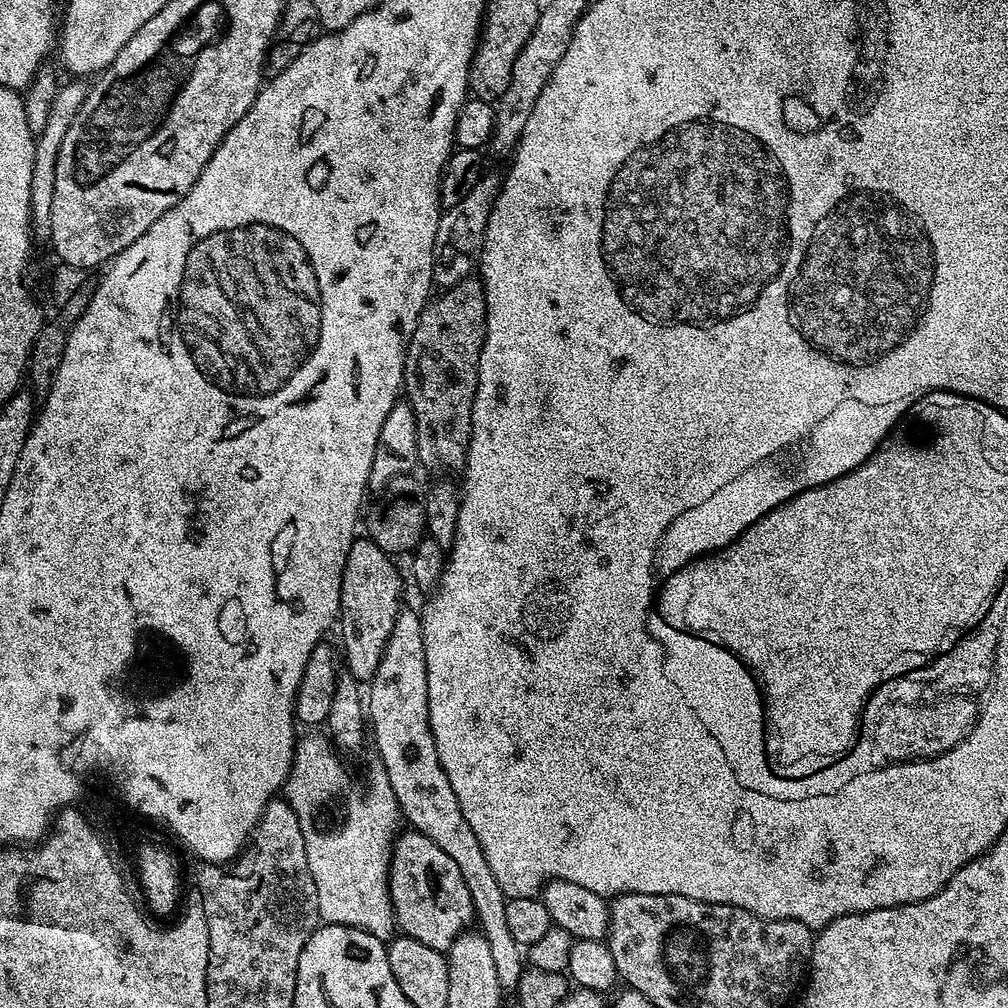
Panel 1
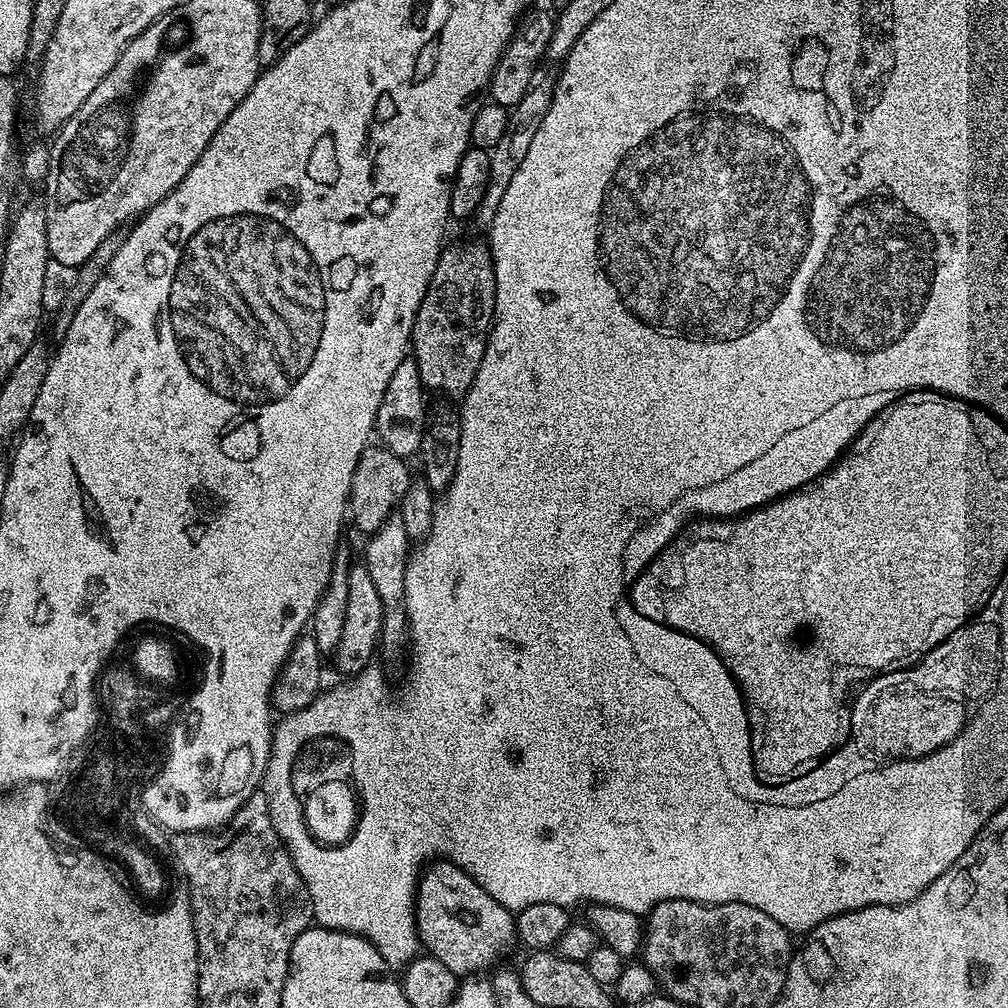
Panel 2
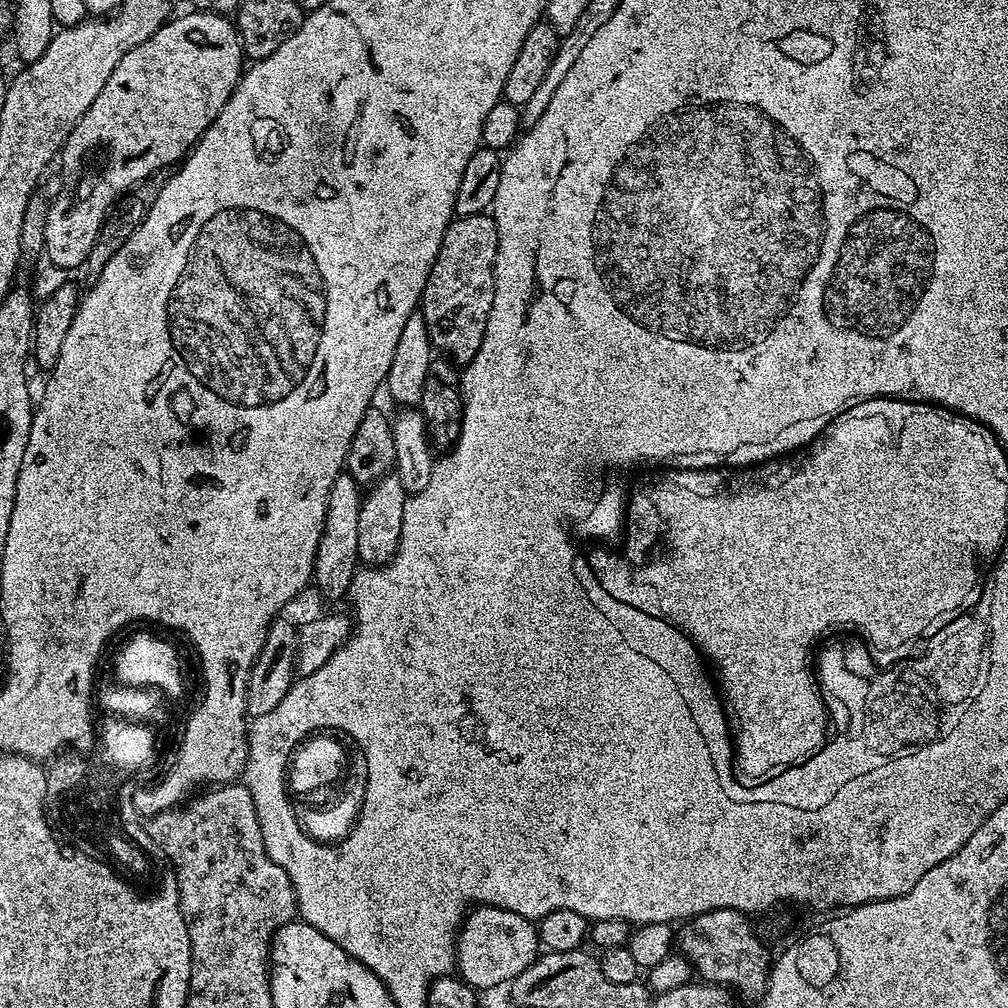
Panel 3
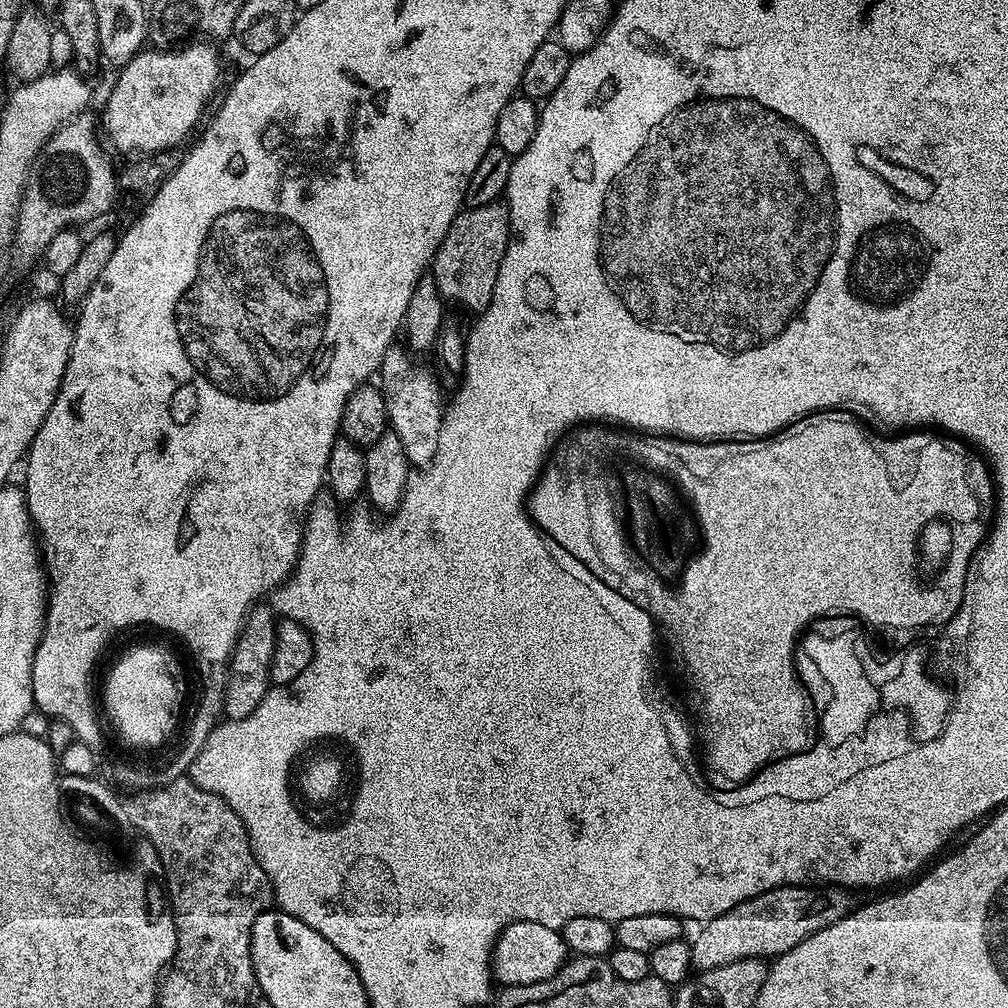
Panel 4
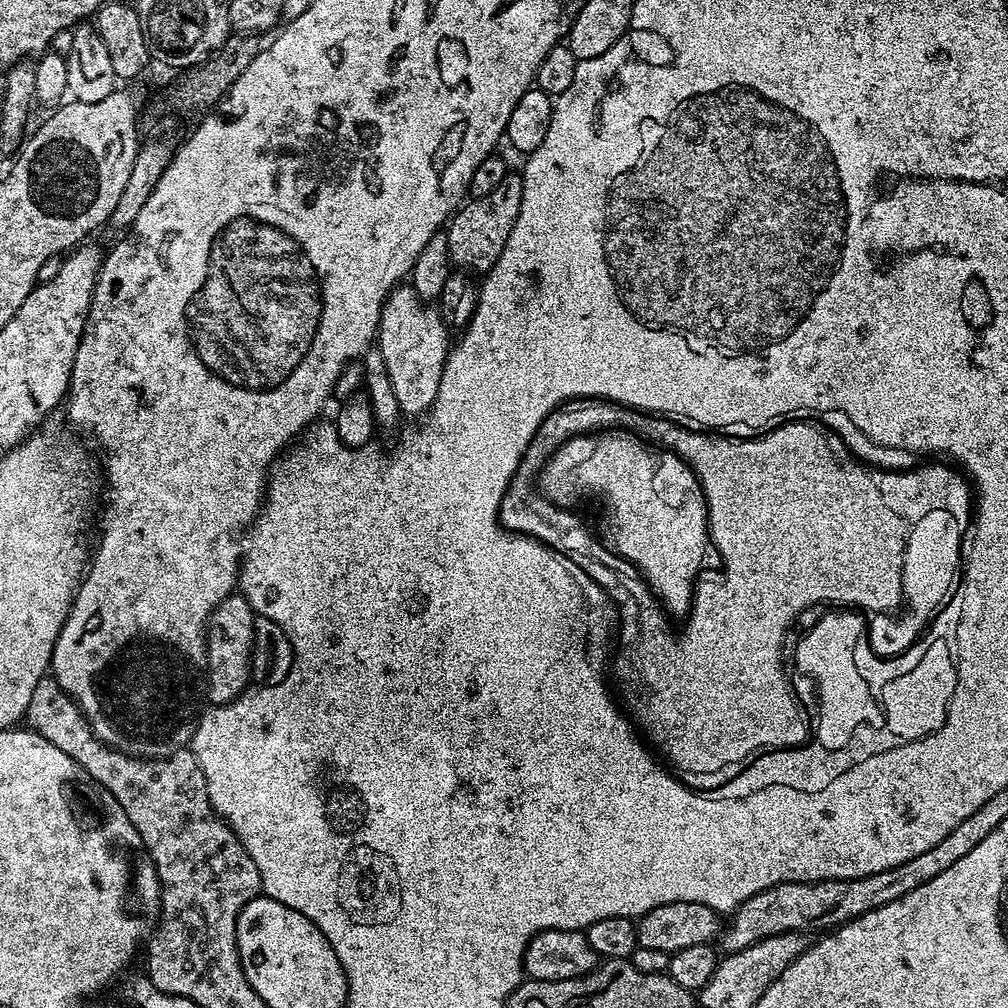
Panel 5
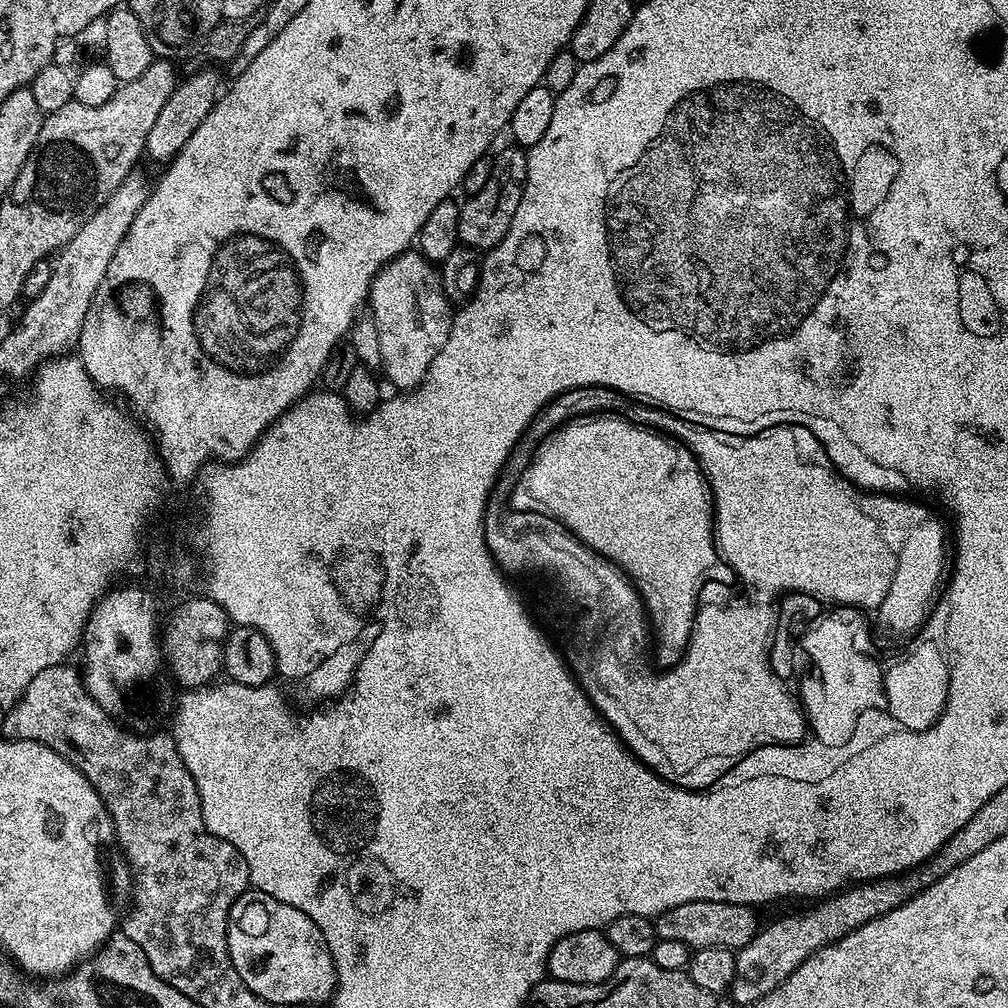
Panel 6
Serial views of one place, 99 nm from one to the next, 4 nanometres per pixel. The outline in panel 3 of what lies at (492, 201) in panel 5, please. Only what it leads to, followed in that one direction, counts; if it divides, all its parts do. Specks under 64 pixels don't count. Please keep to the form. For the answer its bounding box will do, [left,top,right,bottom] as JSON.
[418,214,498,366]

